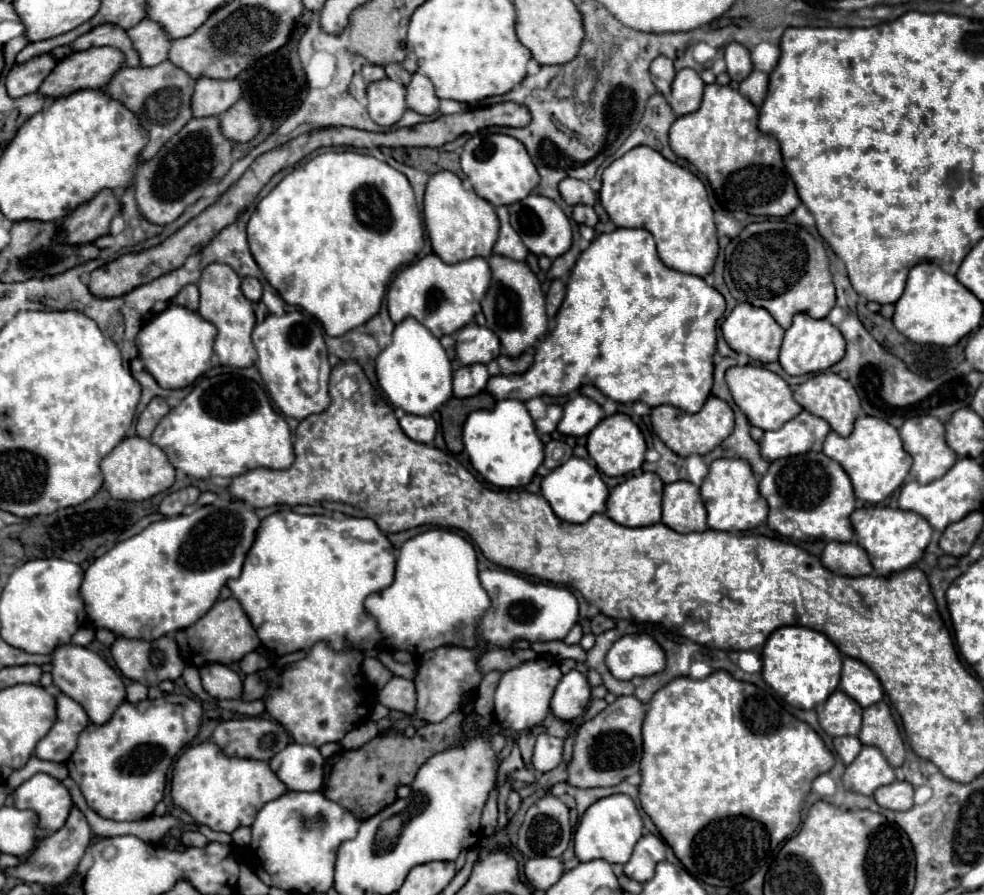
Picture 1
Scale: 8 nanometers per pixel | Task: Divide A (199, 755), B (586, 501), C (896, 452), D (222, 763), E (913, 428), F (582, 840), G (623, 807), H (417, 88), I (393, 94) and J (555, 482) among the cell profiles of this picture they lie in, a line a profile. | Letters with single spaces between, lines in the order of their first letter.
A D
B J
C
E
F G
H
I

